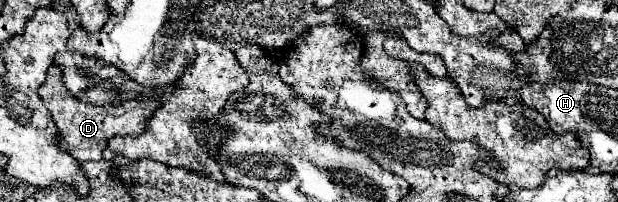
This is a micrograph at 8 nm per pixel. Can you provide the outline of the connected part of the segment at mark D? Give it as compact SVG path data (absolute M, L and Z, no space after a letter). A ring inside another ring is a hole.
M57 63L51 65L51 69L47 71L47 79L45 83L39 87L39 97L43 99L43 105L49 107L53 121L57 125L57 129L61 131L61 147L71 153L79 163L85 161L99 161L103 149L107 147L107 141L115 135L139 135L147 131L149 119L155 113L155 109L159 109L159 99L147 99L147 101L127 101L121 105L91 105L91 103L83 103L77 97L73 97L67 87L63 85L63 77L61 77L61 69Z

